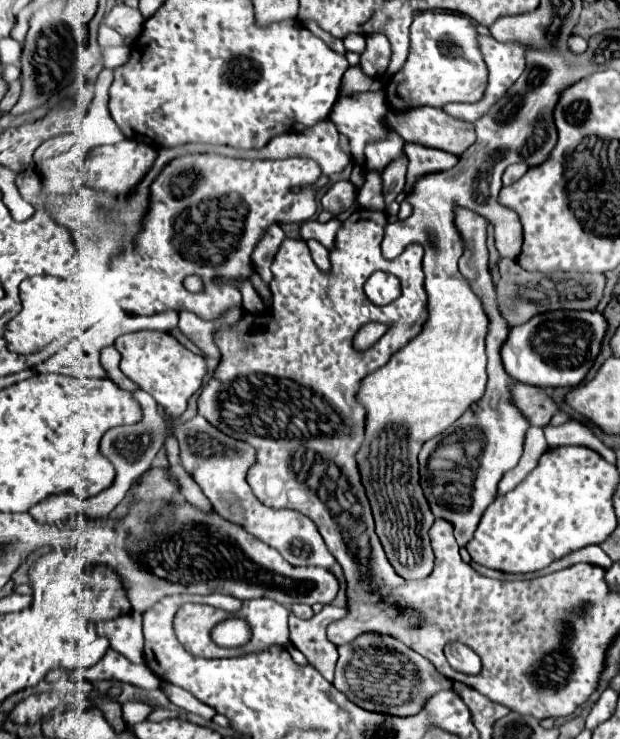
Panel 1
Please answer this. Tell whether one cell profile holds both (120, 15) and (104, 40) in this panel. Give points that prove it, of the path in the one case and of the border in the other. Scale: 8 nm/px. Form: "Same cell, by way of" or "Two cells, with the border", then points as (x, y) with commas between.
Two cells, with the border (102, 24), (112, 27), (113, 29), (115, 29), (115, 31), (117, 31), (117, 33), (119, 33), (119, 35), (122, 35), (125, 38)

